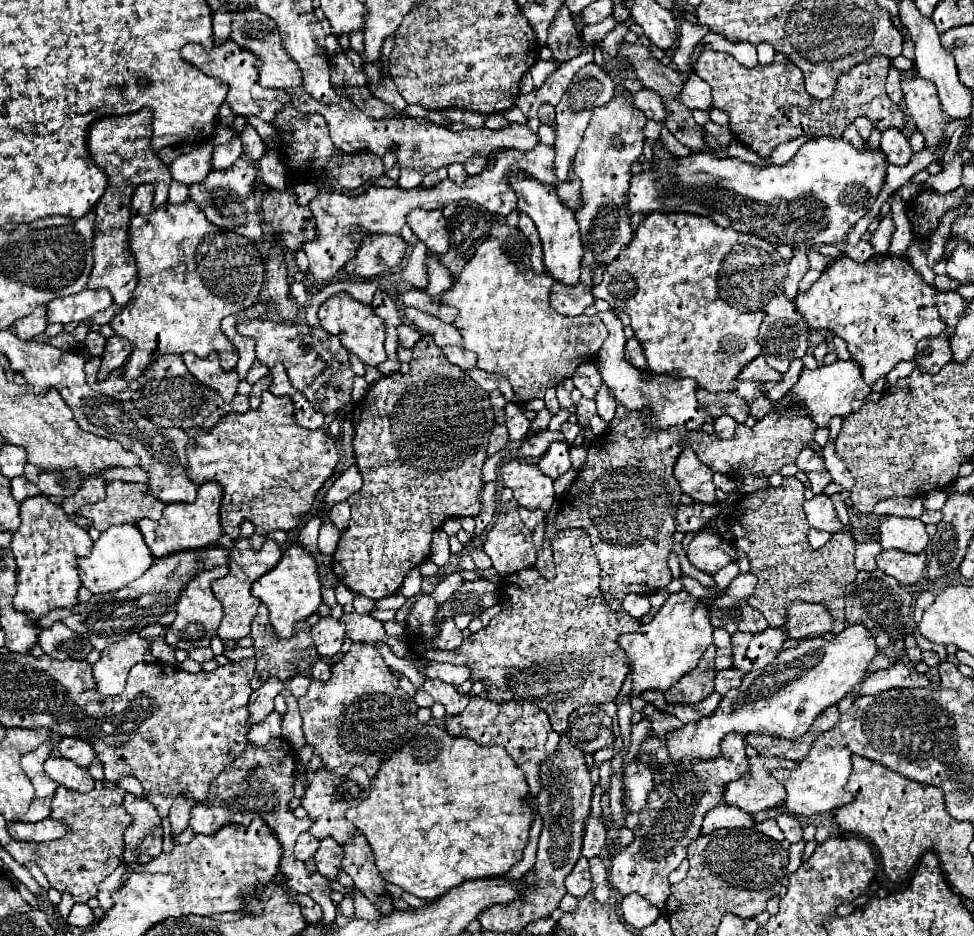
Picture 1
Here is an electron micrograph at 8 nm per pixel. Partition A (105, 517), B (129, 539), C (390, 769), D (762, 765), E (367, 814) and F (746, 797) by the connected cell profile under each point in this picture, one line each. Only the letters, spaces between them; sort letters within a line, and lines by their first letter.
A
B
C E
D F

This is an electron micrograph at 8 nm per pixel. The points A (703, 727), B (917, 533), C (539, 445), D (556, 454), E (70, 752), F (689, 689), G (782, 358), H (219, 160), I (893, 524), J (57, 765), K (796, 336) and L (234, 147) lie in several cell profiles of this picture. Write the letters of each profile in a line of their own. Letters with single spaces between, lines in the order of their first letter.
A
B I
C
D
E
F
G K
H L
J

